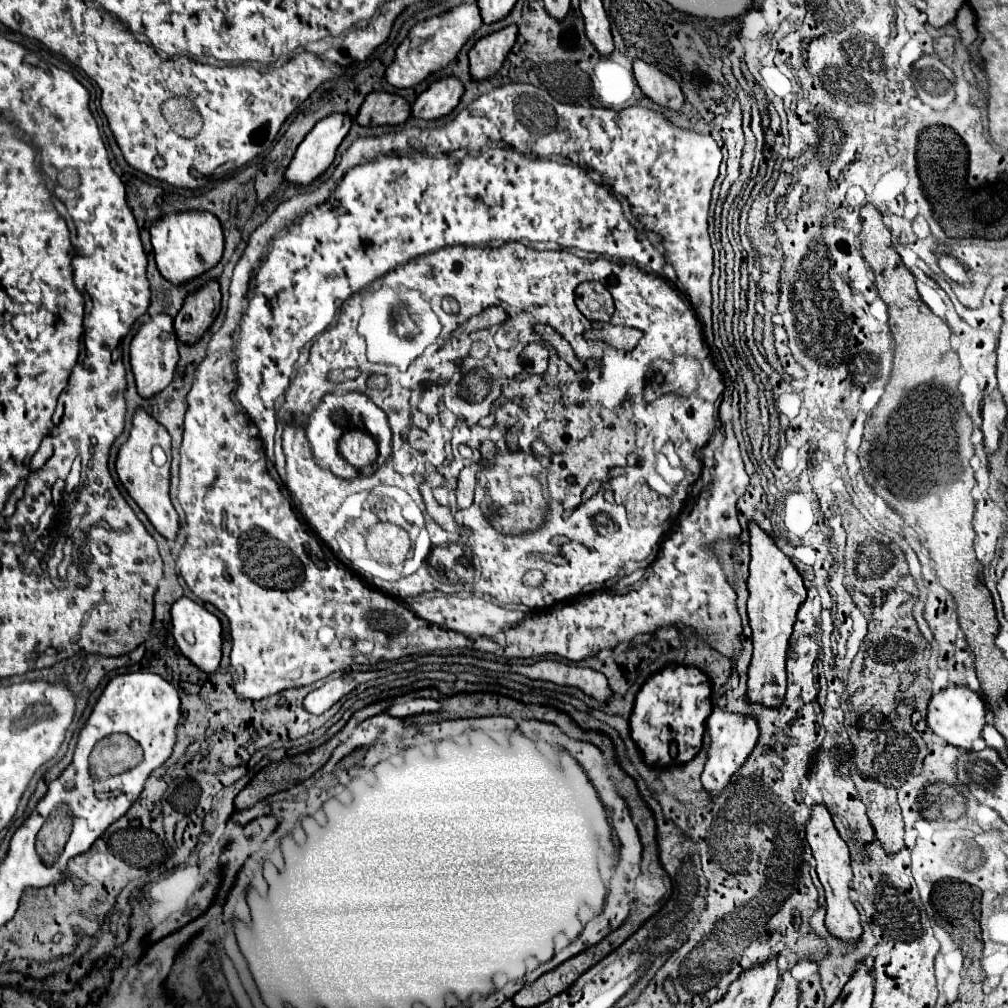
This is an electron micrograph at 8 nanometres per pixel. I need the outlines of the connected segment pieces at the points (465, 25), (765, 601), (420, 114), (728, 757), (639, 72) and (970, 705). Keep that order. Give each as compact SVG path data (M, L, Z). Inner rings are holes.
M458 4L440 16L432 16L428 20L418 22L416 26L412 26L406 42L402 42L396 48L396 60L388 66L386 80L396 88L412 88L420 84L432 72L438 72L448 62L452 62L460 52L460 48L464 46L464 42L480 28L480 24L482 16L478 4Z
M750 522L750 576L748 576L748 618L752 626L754 656L748 668L750 700L776 708L786 692L786 654L790 646L796 612L806 600L806 588L792 560L776 546L772 536L756 522Z
M456 76L440 78L416 98L416 102L412 104L412 116L424 120L442 118L458 106L462 94L464 94L464 84L460 78Z
M716 704L712 714L706 720L706 730L710 734L710 748L708 748L708 760L702 772L702 784L710 794L718 794L730 782L730 776L746 762L746 756L752 752L758 740L760 728L752 716L740 714L740 712L726 712Z
M634 60L634 76L642 92L656 104L668 106L672 110L678 110L684 104L680 84L660 68L644 60Z
M950 686L940 690L938 694L932 696L928 704L928 716L926 716L928 726L932 732L940 738L944 738L948 744L962 748L966 752L972 750L974 740L982 738L982 730L986 726L986 710L984 710L984 700L980 694L968 690L968 686Z

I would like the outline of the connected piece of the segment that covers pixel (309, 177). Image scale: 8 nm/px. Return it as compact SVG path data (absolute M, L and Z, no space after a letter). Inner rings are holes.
M334 112L316 122L316 128L298 146L294 160L286 170L286 180L294 184L310 184L318 178L334 162L336 150L350 126L352 116L342 112Z

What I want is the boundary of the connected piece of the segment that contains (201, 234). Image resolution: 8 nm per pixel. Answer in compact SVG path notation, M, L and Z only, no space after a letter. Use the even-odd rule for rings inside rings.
M192 210L192 212L172 212L164 214L150 226L154 258L158 270L166 280L174 280L174 284L182 284L182 280L190 280L200 276L202 272L216 266L222 258L224 250L224 236L220 220L206 210Z

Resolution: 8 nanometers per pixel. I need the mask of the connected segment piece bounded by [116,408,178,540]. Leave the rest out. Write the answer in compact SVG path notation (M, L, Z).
M136 408L132 416L132 430L128 434L128 440L120 446L118 458L116 458L116 472L124 488L130 492L130 496L136 500L136 504L144 510L148 520L154 524L154 528L166 538L176 538L178 532L178 514L170 502L168 494L168 482L170 482L170 460L164 466L154 466L152 462L152 446L162 446L164 452L170 456L170 434L166 428L154 420L146 410Z

